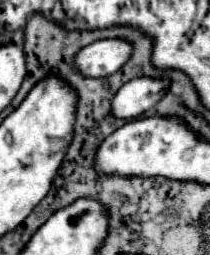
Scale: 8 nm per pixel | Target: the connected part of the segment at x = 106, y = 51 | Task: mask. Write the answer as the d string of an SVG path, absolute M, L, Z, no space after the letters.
M106 38L92 42L76 54L76 68L84 76L110 76L118 72L132 56L132 44L122 38Z

